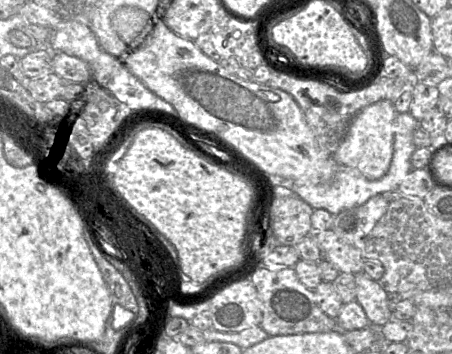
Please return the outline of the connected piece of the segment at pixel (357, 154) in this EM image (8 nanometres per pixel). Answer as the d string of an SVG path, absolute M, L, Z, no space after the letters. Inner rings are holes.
M380 100L357 113L343 139L333 151L337 168L356 168L369 180L383 177L390 167L393 155L393 120L396 115L393 101L390 100Z

